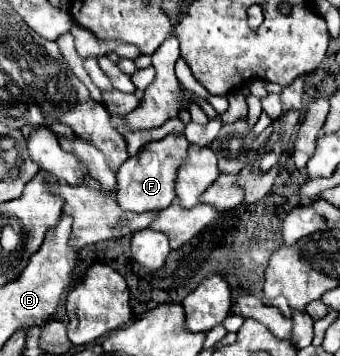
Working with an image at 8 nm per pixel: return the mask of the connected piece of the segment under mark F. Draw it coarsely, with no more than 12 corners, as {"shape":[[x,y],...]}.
{"shape":[[183,135],[145,145],[117,171],[125,211],[173,203]]}

